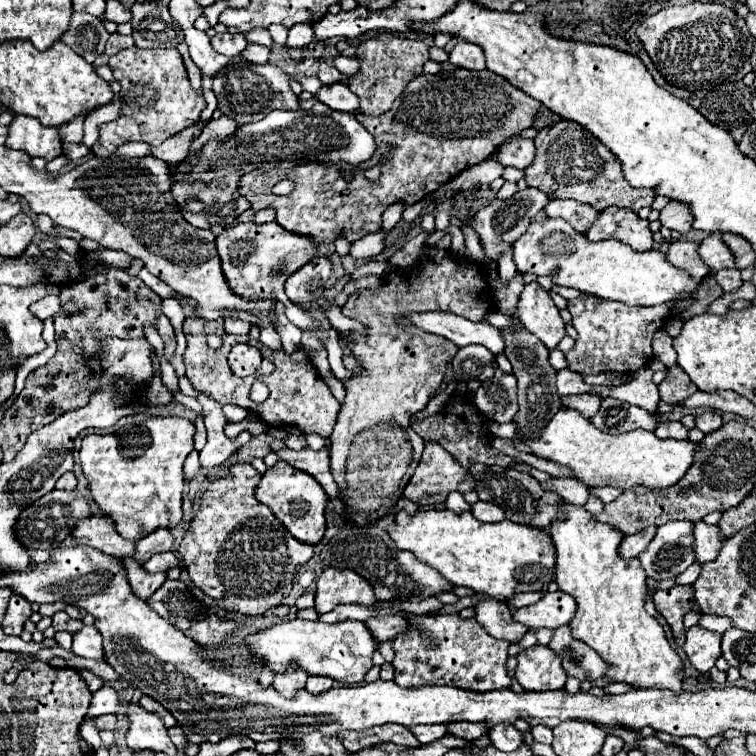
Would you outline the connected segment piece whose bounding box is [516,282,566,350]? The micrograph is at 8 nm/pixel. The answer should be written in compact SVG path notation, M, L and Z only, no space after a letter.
M536 282L524 286L516 308L516 318L550 350L556 348L556 344L566 336L558 308L554 306L550 294Z

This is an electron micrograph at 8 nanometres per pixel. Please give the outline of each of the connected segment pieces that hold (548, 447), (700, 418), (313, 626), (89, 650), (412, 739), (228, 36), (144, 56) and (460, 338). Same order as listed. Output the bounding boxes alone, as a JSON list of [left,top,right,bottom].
[[516,408,696,490],[696,410,722,434],[246,618,380,684],[72,626,104,660],[394,724,420,748],[212,32,246,58],[92,48,206,158],[400,312,504,356]]

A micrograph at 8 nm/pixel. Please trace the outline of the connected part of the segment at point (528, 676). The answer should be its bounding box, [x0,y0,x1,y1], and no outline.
[514,644,566,690]

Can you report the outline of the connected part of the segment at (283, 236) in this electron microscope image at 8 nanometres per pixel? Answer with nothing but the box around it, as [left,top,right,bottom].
[216,222,318,302]

